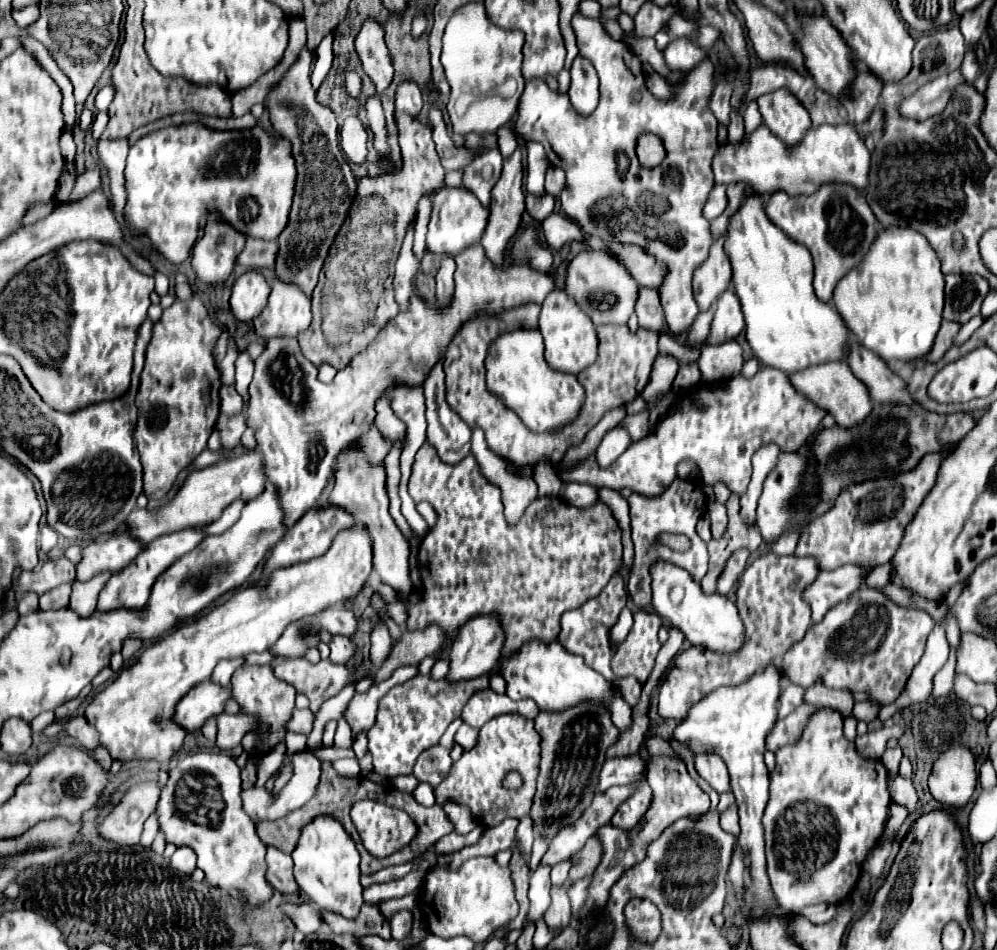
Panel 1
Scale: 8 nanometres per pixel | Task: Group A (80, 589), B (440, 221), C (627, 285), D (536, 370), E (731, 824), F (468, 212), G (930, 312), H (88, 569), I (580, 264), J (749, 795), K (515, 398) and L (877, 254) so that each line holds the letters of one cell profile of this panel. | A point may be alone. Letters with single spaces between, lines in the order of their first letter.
A
B F
C I
D K
E
G L
H
J

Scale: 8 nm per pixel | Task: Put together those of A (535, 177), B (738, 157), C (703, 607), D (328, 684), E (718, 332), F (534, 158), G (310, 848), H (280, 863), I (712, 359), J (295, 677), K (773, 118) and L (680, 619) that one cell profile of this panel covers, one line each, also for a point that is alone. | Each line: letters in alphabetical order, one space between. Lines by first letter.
A F
B
C L
D J
E
G
H
I
K

